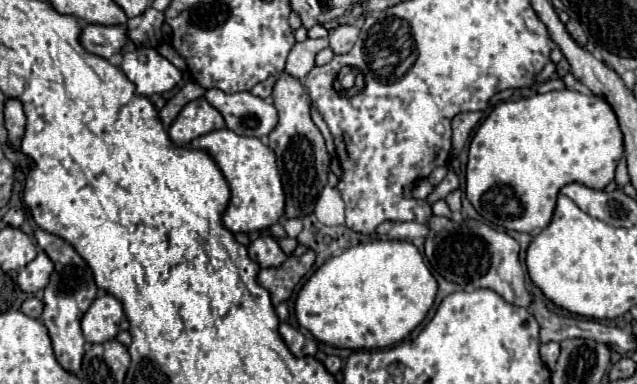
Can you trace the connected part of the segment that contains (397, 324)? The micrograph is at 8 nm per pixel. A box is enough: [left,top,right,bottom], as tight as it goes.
[298,240,438,349]

